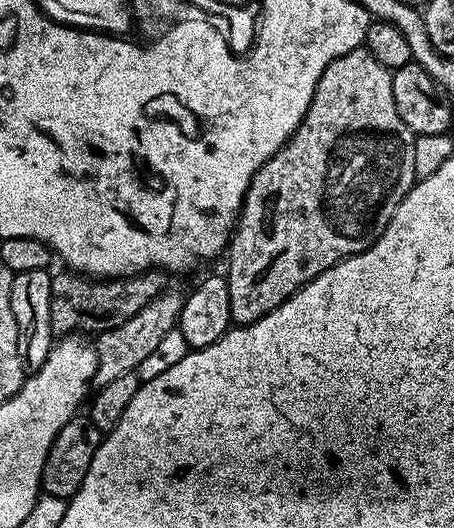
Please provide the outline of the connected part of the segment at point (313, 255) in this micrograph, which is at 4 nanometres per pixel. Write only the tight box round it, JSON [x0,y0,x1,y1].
[227,47,418,326]

